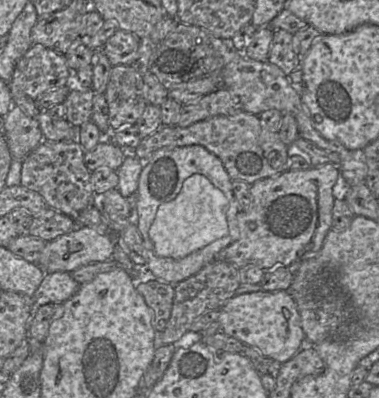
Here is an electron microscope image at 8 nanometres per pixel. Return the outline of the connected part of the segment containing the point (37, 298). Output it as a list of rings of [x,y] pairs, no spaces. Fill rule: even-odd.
[[[68,272],[46,273],[32,298],[30,325],[40,306],[48,303],[64,303],[79,290],[80,286],[81,284]]]

